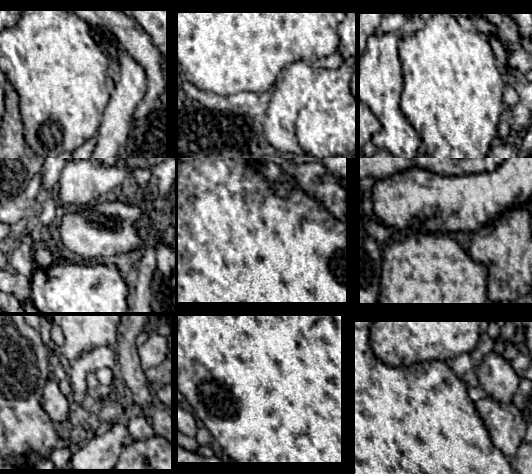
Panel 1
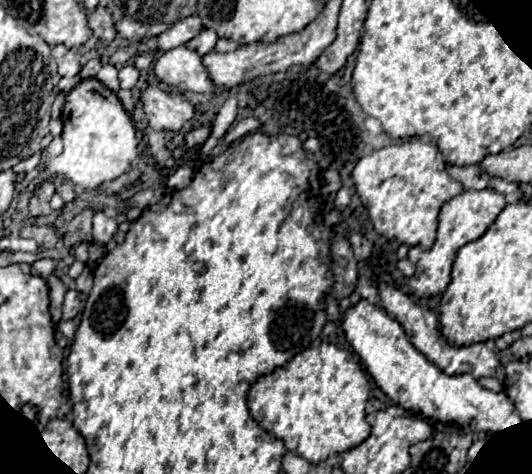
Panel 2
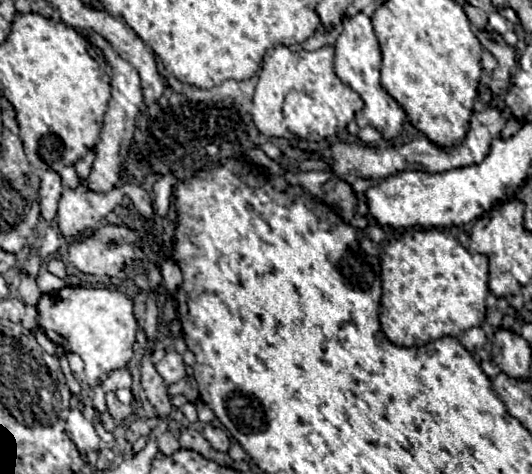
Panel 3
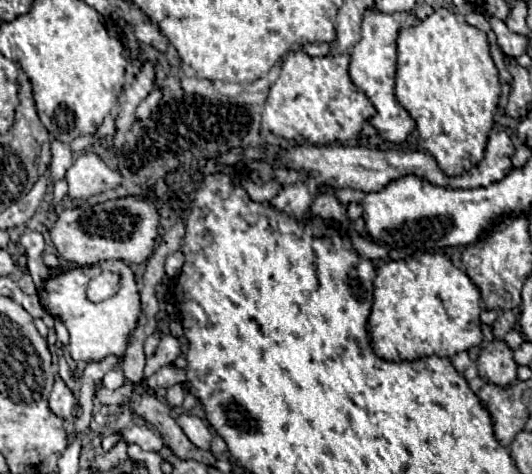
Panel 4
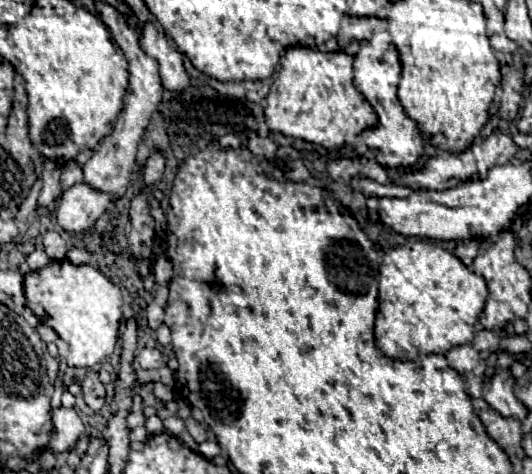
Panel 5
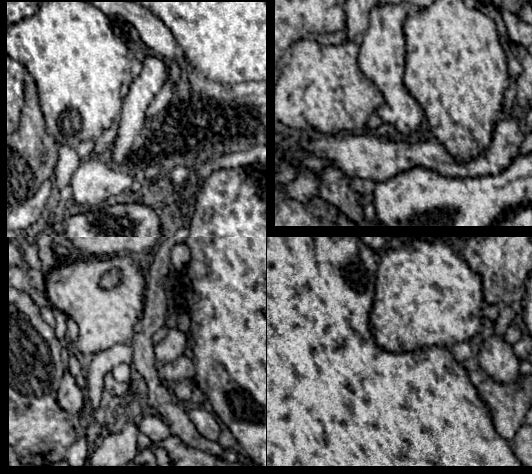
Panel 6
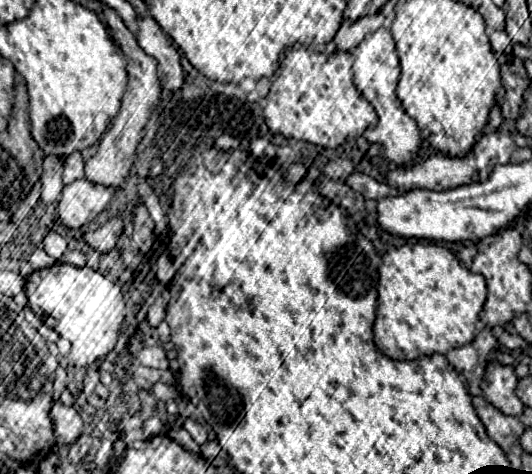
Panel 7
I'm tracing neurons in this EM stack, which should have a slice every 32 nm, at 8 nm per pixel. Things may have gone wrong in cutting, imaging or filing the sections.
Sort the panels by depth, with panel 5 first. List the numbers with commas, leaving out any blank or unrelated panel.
5, 7, 2, 3, 1, 6, 4

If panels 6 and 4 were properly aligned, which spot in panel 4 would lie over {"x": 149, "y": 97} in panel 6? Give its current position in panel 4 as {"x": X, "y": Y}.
{"x": 142, "y": 95}

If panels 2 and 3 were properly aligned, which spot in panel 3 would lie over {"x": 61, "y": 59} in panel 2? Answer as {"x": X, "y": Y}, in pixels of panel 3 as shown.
{"x": 5, "y": 312}

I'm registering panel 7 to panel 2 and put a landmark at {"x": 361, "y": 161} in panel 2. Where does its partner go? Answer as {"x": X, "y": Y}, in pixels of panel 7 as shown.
{"x": 266, "y": 115}

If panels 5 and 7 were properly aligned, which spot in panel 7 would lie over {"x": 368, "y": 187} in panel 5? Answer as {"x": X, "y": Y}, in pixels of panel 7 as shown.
{"x": 368, "y": 187}

